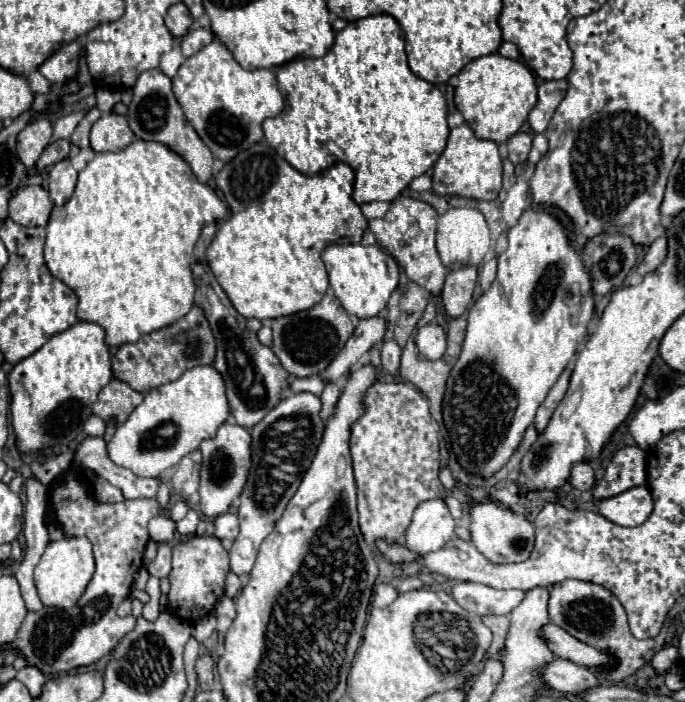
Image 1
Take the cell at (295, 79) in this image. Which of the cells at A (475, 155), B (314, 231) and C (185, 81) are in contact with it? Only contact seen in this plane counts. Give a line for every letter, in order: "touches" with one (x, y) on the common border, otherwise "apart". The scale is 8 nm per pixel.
A: touches (442, 151)
B: touches (316, 173)
C: touches (283, 106)

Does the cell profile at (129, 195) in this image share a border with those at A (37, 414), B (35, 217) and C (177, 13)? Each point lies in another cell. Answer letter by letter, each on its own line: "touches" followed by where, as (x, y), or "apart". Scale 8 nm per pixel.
A: touches (101, 327)
B: touches (49, 216)
C: apart

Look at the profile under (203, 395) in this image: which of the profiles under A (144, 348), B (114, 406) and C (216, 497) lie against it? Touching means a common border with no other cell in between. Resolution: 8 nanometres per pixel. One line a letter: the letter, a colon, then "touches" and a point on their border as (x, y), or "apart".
A: touches (179, 376)
B: touches (132, 411)
C: touches (214, 435)

